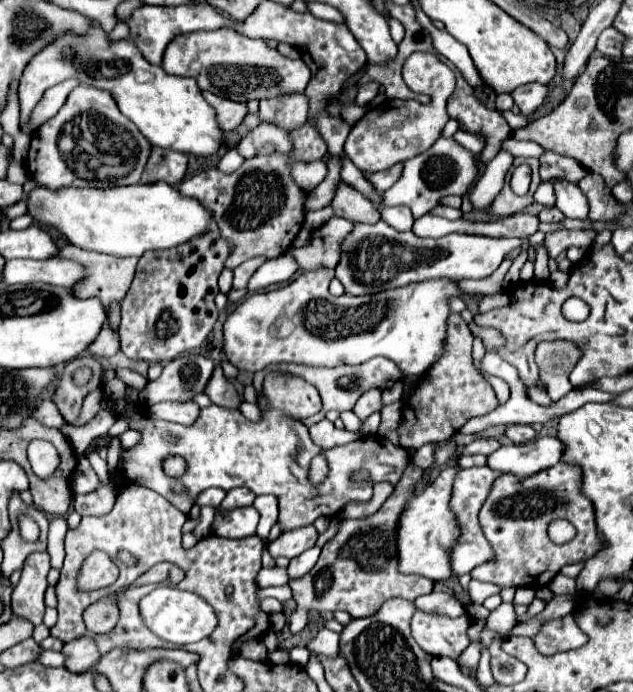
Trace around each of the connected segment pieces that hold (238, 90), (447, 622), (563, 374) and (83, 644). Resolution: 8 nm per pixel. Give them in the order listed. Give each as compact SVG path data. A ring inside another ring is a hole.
M229 27L175 37L165 49L163 69L169 75L195 77L201 91L211 91L219 97L243 103L305 91L311 79L311 71L301 59L287 59L277 49L271 49L263 39L245 37Z
M417 609L411 617L411 633L419 647L433 657L459 657L469 645L469 615L451 619Z
M551 341L537 347L535 359L539 365L539 377L553 401L559 401L573 389L569 383L569 373L580 357L575 343L569 341Z
M79 637L71 643L65 643L63 653L67 655L67 665L65 667L71 673L85 673L99 659L97 645L91 637Z

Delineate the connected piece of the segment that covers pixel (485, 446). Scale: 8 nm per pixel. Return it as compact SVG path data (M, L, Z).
M479 439L479 441L473 441L473 443L469 443L467 447L459 449L457 457L461 457L461 455L473 455L473 453L491 455L491 453L493 453L493 451L495 451L499 445L501 445L501 443L499 443L497 439Z

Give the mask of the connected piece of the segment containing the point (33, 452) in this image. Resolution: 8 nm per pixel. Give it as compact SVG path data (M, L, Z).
M31 441L29 443L29 463L35 475L39 475L41 479L49 479L59 467L59 453L51 443Z

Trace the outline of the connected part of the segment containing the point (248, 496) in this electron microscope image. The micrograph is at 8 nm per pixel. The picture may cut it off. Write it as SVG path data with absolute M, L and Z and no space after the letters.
M245 487L231 489L231 491L227 493L227 497L223 499L223 503L219 505L219 511L221 511L223 515L227 515L231 509L239 509L239 507L249 507L249 505L253 505L253 499L255 499L255 495L253 495L249 489L245 489Z

